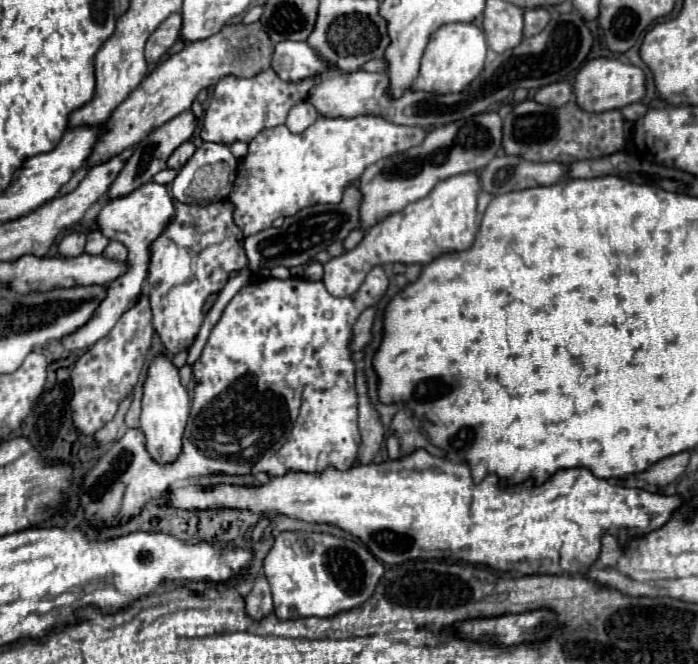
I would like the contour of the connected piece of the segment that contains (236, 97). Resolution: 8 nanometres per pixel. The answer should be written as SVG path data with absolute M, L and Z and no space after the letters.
M272 68L262 70L252 78L226 76L218 80L218 84L212 90L212 100L204 112L200 138L204 142L220 142L220 144L232 144L236 140L250 142L250 138L254 138L254 134L258 134L260 130L284 124L288 110L306 100L306 94L310 86L314 86L314 82L316 76L306 78L302 82L282 82Z

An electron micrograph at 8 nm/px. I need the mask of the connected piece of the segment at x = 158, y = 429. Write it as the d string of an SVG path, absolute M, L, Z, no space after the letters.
M158 356L150 364L148 378L144 382L144 398L142 398L142 416L140 428L146 438L146 450L154 462L170 464L182 452L182 434L190 416L190 398L186 388L180 384L178 370L170 362L168 356Z

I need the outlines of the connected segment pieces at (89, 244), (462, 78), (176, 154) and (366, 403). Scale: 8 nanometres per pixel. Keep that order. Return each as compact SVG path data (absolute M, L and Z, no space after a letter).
M94 230L94 232L88 234L84 252L86 252L86 254L92 254L92 256L98 256L98 254L104 252L104 248L108 246L108 242L110 242L110 240L108 240L106 236L102 236L98 230Z
M446 24L428 42L420 66L420 74L412 84L412 90L448 94L462 92L484 68L486 60L486 38L484 32L474 24Z
M184 142L182 146L178 146L174 152L172 152L172 156L168 158L168 168L172 168L172 170L180 170L184 164L186 164L186 160L194 154L194 150L196 150L196 146L192 144L192 142Z
M362 372L356 374L356 390L360 396L358 428L360 428L360 436L362 436L356 464L370 464L374 460L374 456L378 454L380 444L384 440L384 428L382 428L382 422L378 418L378 412L374 410L374 406L370 404L370 400L366 396L366 382L364 382Z

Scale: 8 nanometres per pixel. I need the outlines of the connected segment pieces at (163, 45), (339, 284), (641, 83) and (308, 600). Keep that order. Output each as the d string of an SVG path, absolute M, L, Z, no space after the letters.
M182 14L168 16L148 38L146 42L146 62L156 64L162 56L168 54L168 50L178 42L182 28Z
M464 172L464 174L456 174L456 176L442 180L430 192L430 196L426 196L422 202L414 202L414 204L406 206L400 214L392 214L392 216L384 218L382 222L374 224L370 228L370 232L366 232L366 236L362 238L362 242L354 250L348 250L346 254L340 254L340 256L332 258L330 262L326 262L324 264L324 278L322 278L326 290L334 296L350 296L350 294L354 294L354 290L358 290L358 286L362 284L362 278L366 278L366 274L374 266L380 266L380 264L386 264L386 262L428 264L438 254L444 254L444 252L450 252L450 250L466 250L468 246L472 246L474 236L478 232L478 224L476 224L478 192L480 192L478 172Z
M594 58L582 66L576 76L574 96L578 106L586 112L606 112L606 110L620 110L628 104L640 102L646 94L646 74L628 62L616 58Z
M280 532L270 548L270 552L264 558L264 576L270 582L272 596L274 596L274 612L282 620L290 618L306 618L306 616L318 616L328 618L342 610L356 608L364 604L376 584L378 578L384 574L384 566L358 542L336 538L332 534L322 532Z

